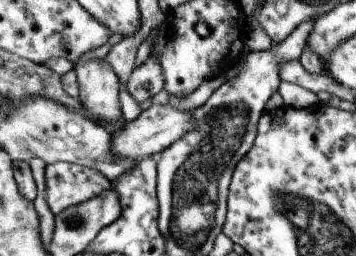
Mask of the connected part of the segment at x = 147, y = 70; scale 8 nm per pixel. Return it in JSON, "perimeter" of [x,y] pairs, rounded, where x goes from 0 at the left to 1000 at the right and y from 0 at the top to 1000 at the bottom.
{"perimeter":[[[419,234],[413,250],[393,254],[374,273],[357,344],[365,371],[393,406],[402,391],[447,367],[463,336],[469,320],[463,320],[458,262],[441,250],[441,234]]]}

